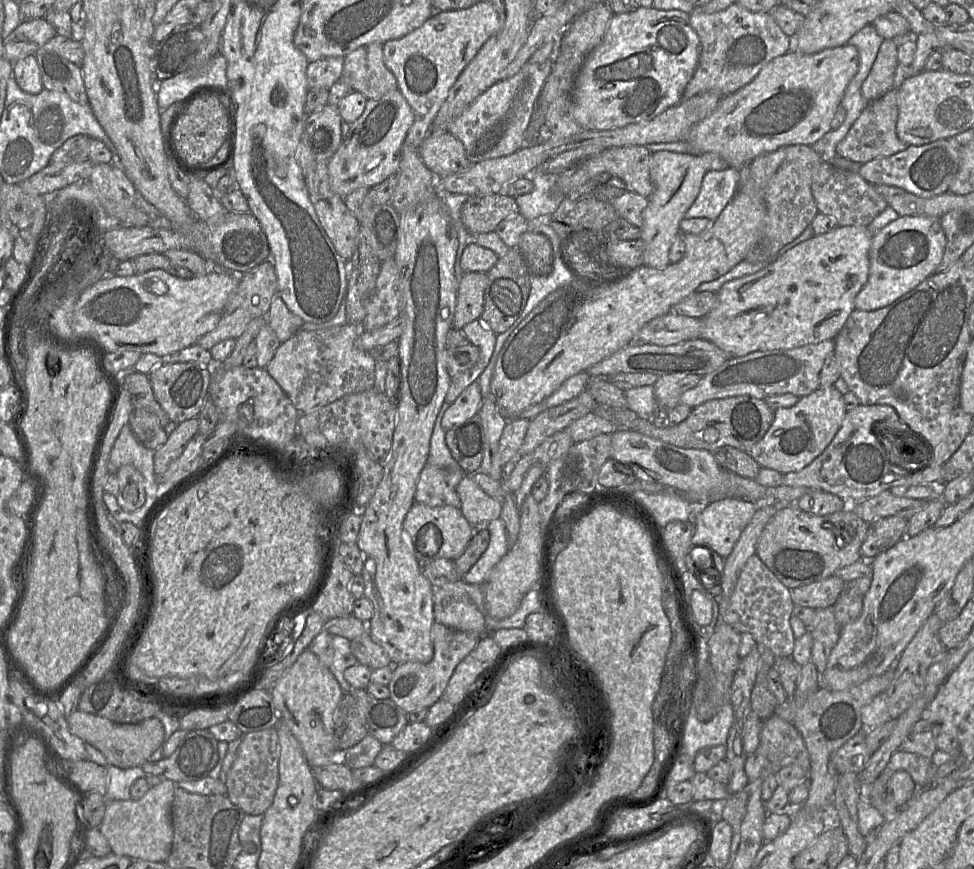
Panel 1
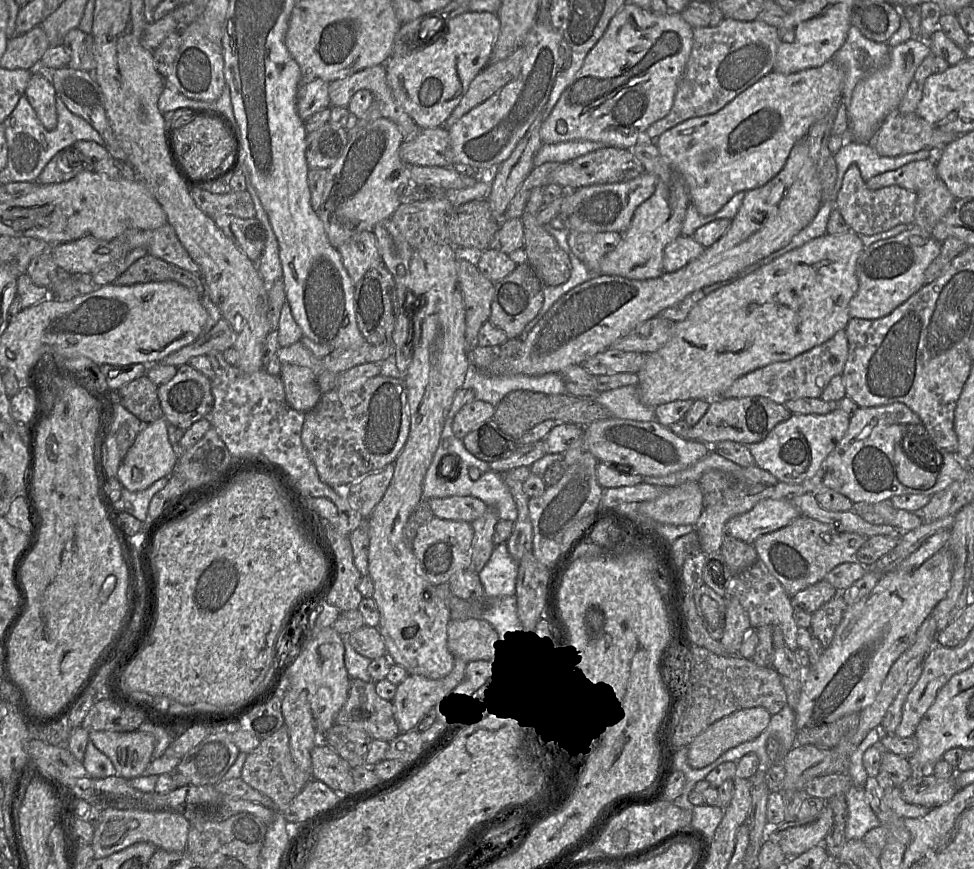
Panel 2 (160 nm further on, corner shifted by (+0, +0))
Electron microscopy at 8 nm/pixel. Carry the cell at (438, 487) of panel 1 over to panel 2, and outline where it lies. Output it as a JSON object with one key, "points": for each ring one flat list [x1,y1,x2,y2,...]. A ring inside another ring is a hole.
{"points":[[451,496,428,500,434,516,446,520,473,522,487,510,487,505,472,496]]}

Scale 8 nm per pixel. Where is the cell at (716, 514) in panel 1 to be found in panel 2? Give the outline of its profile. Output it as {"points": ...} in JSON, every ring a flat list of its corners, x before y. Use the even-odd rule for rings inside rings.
{"points":[[766,498,750,511,731,518,725,525,726,536,753,544,759,536,787,526,799,516,790,499]]}

